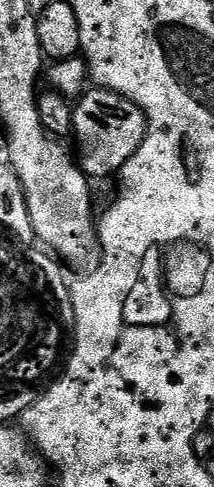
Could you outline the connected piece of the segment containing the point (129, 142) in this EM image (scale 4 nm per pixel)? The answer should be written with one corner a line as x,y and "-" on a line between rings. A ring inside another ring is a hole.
92,88
74,102
71,111
71,133
79,148
77,164
88,178
118,174
133,159
147,137
147,120
140,109
129,99
111,93
108,89

